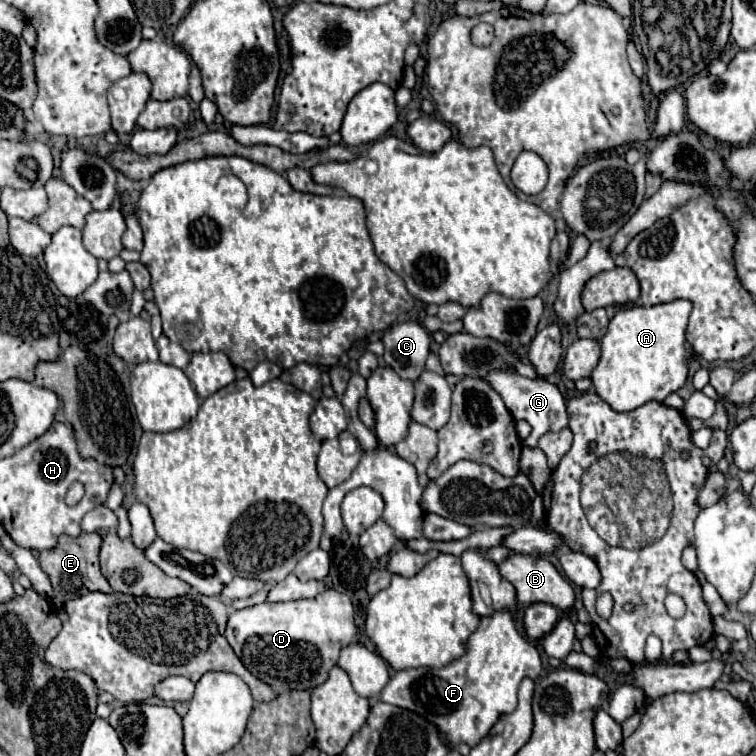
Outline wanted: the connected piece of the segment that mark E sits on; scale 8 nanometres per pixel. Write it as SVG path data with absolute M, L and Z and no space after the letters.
M81 533L79 537L61 535L57 545L53 549L45 549L39 555L41 569L49 575L53 589L67 601L77 599L81 595L87 595L91 591L111 593L111 587L107 579L99 571L99 547L101 547L101 535L99 533Z

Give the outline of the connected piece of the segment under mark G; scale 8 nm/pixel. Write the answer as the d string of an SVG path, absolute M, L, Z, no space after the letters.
M491 371L487 381L503 397L511 415L515 419L525 419L533 427L531 435L525 441L527 445L535 445L537 439L547 431L561 431L563 427L567 427L569 415L565 411L563 395L559 393L555 383L551 383L547 379L527 379L527 377L521 377L517 373L501 373L501 371Z

